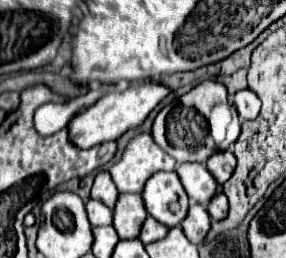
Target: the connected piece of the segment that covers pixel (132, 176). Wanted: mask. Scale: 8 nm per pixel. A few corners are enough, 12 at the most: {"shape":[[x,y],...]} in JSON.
{"shape":[[140,133],[110,167],[118,193],[142,193],[176,161]]}

